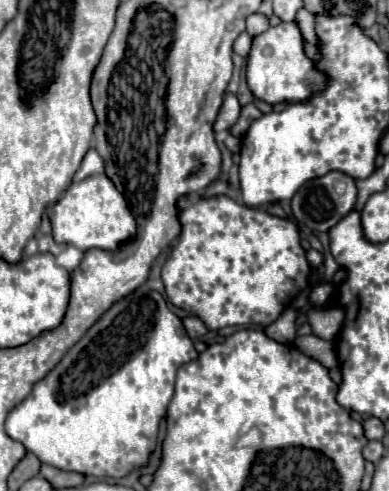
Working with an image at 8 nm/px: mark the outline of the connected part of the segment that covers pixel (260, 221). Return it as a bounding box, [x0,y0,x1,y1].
[162,196,310,330]

